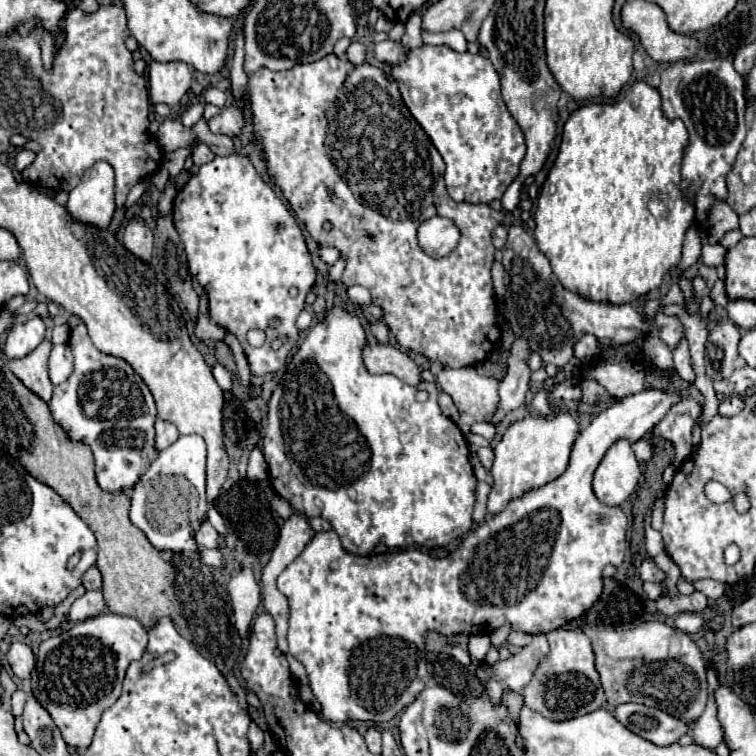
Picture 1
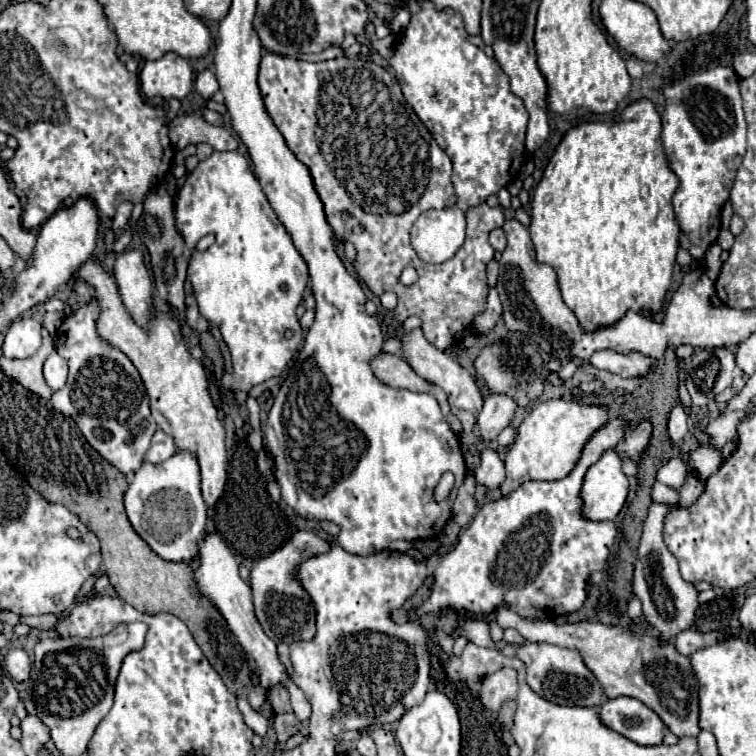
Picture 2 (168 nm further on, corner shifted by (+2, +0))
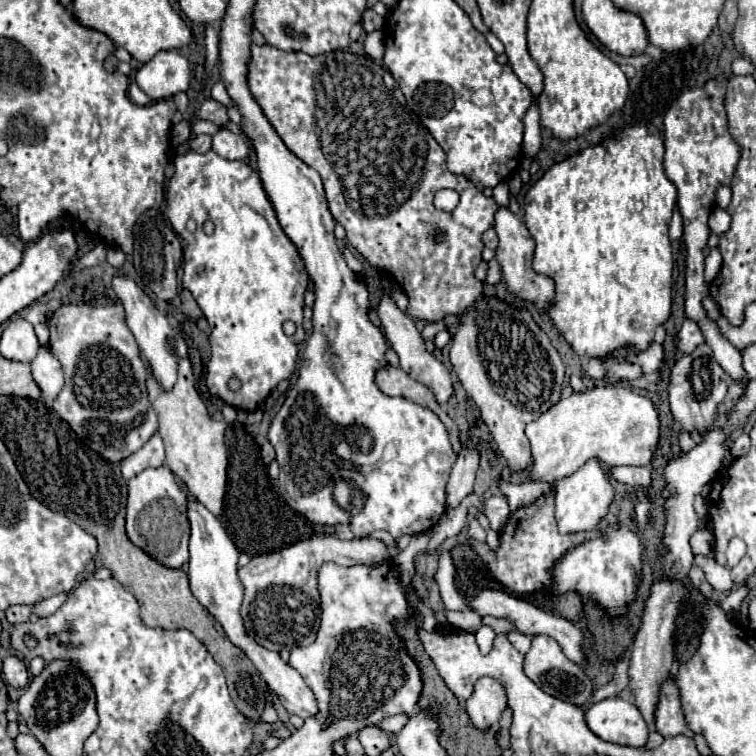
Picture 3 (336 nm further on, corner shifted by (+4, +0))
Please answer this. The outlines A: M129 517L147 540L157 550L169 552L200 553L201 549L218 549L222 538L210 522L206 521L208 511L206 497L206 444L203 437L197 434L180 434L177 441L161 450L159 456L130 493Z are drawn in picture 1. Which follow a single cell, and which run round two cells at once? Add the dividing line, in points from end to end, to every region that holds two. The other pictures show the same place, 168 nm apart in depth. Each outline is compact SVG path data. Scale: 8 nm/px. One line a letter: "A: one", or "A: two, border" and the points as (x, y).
A: two, border (205, 521), (194, 534), (197, 552)

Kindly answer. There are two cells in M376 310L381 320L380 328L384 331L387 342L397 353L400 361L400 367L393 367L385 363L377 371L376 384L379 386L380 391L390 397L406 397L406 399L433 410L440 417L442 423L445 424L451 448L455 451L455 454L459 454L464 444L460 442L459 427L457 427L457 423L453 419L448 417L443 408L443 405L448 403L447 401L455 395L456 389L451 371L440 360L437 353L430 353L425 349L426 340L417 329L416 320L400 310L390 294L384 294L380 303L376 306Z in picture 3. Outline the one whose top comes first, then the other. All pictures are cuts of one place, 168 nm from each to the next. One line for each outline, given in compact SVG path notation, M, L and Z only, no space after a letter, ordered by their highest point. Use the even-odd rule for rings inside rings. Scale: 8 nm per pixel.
M384 294L380 303L376 306L376 312L381 320L382 331L391 348L397 353L400 361L400 368L409 374L412 379L419 381L422 385L426 385L435 395L436 400L441 405L448 403L455 395L454 378L451 371L440 360L437 353L430 353L425 349L425 338L416 326L416 320L409 317L406 312L400 310L390 294Z
M386 363L376 373L376 384L385 395L406 397L406 399L433 410L440 417L442 423L445 424L451 448L455 451L455 454L460 453L464 443L460 442L459 427L457 427L457 423L453 419L448 417L443 405L438 403L435 395L426 385L422 385L419 381L412 379L409 374L405 373L404 369L393 367Z

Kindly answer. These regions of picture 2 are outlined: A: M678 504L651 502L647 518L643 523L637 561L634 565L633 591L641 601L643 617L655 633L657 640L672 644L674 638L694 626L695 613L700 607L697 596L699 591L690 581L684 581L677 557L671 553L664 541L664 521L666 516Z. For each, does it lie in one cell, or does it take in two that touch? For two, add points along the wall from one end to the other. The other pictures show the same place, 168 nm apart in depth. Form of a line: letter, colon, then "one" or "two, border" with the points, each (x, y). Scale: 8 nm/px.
A: one

